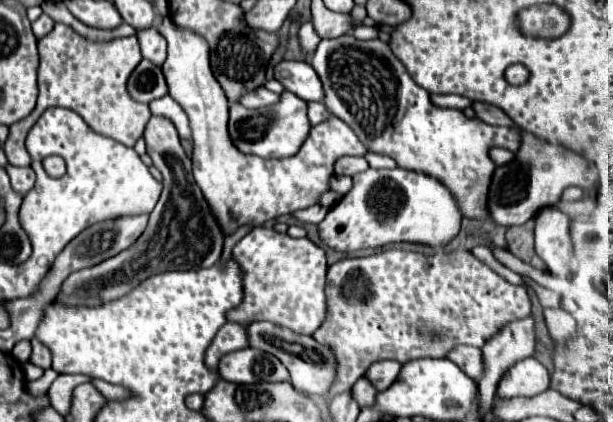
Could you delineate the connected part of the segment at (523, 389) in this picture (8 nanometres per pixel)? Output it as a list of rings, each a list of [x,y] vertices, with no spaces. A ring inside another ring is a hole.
[[[524,358],[506,370],[502,376],[496,398],[516,398],[516,396],[536,396],[550,386],[550,374],[542,362],[536,358]]]

